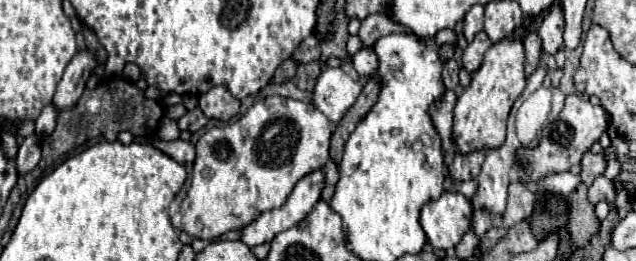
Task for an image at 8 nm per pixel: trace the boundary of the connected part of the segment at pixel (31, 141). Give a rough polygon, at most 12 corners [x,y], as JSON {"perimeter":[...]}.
{"perimeter":[[25,137],[17,153],[17,171],[29,173],[41,159],[39,139]]}

